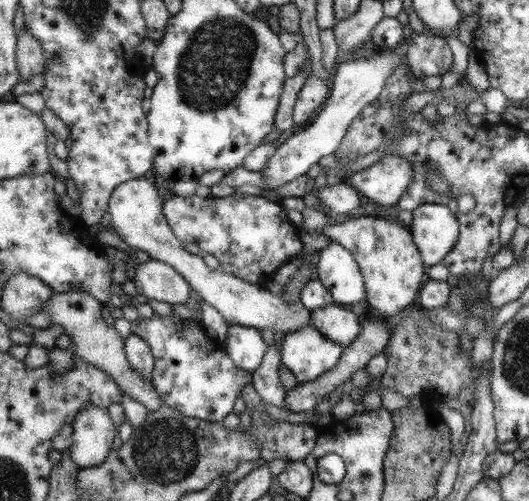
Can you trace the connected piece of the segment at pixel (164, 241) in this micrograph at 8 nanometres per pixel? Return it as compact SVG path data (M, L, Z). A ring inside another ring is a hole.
M135 178L114 188L108 200L110 225L118 238L130 248L146 252L149 258L171 266L193 288L200 300L204 300L219 312L227 326L248 326L255 329L268 328L276 332L294 332L307 324L310 325L311 314L302 303L287 301L274 290L253 283L247 283L236 275L222 270L210 270L200 257L184 251L172 228L166 226L162 216L162 205L156 188L148 180Z

